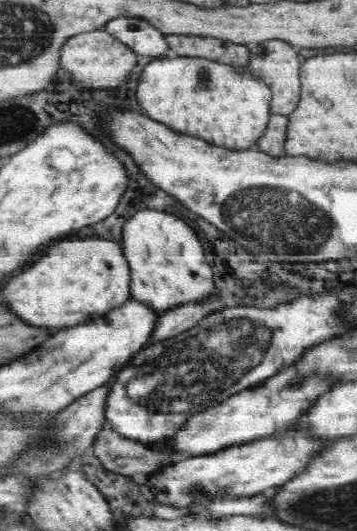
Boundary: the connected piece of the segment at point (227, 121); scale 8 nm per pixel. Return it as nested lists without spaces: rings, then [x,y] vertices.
[[[189,57],[151,61],[137,87],[137,101],[151,119],[231,149],[246,150],[257,143],[271,117],[269,99],[269,87],[255,77],[235,73],[223,63]]]

